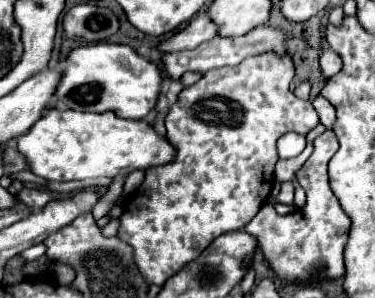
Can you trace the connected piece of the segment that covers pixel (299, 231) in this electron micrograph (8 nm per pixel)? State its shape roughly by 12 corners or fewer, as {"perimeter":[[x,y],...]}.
{"perimeter":[[333,131],[297,181],[307,205],[265,204],[245,225],[275,275],[341,279],[349,217],[327,179]]}

